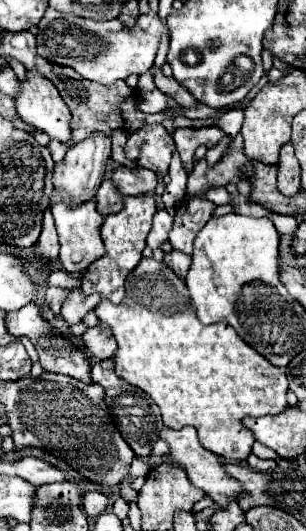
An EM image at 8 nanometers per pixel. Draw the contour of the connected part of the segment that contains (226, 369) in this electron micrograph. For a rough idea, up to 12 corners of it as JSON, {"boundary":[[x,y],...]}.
{"boundary":[[142,259],[94,311],[168,429],[246,461],[286,373]]}

